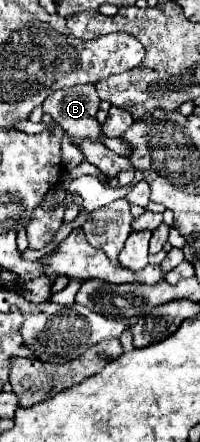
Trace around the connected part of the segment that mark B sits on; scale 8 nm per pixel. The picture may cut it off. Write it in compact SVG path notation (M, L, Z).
M76 85L72 89L60 89L42 103L48 113L70 137L72 145L80 145L84 139L100 141L102 125L96 121L100 97L94 85Z

